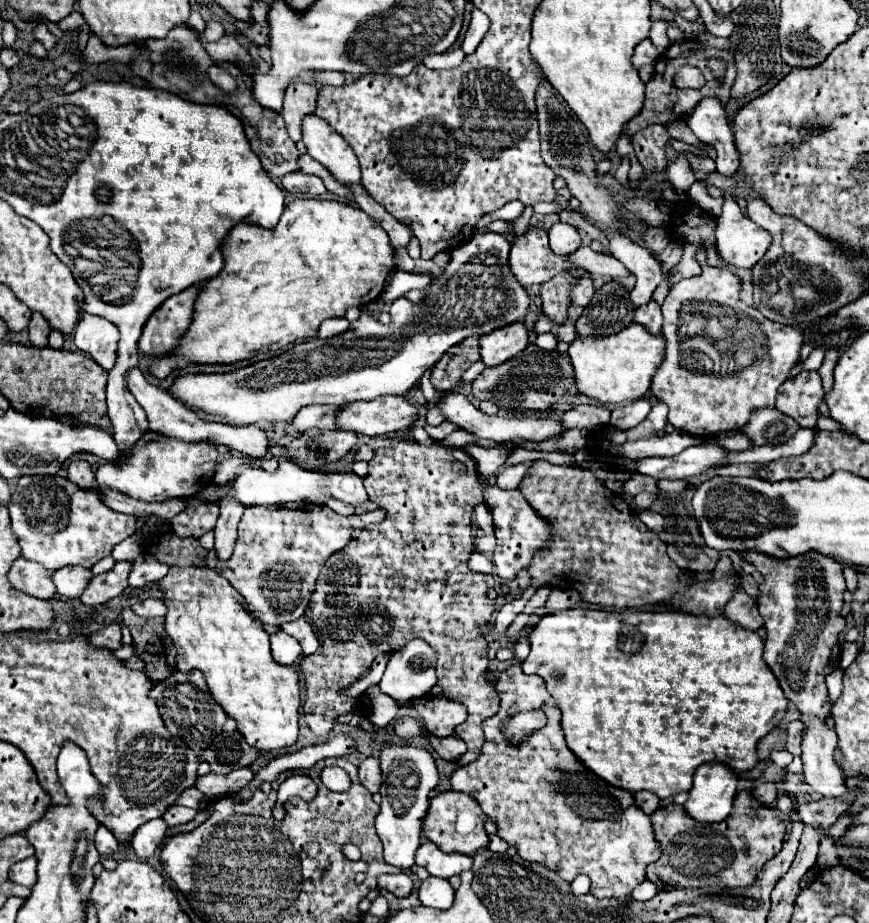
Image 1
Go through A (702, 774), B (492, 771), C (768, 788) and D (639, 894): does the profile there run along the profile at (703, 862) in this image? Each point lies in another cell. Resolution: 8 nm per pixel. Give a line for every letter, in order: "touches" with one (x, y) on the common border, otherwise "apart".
A: touches (710, 822)
B: touches (656, 845)
C: touches (759, 801)
D: touches (651, 881)

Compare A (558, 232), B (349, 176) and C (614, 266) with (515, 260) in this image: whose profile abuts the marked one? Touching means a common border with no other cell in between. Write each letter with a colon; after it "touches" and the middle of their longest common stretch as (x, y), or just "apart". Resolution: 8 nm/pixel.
A: touches (550, 246)
B: apart
C: touches (569, 262)

